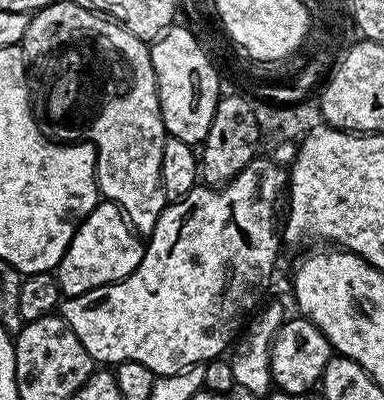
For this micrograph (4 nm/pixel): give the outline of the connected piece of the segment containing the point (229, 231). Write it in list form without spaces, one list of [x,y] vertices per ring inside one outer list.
[[[269,155],[254,157],[251,163],[247,163],[247,167],[243,167],[243,171],[239,171],[239,175],[232,177],[223,186],[214,187],[204,183],[198,184],[185,197],[166,204],[165,210],[159,215],[159,223],[155,223],[155,231],[148,234],[143,259],[131,275],[127,275],[123,280],[110,285],[95,287],[83,295],[65,297],[59,305],[60,317],[67,323],[67,327],[71,327],[71,331],[75,331],[79,343],[83,343],[83,347],[87,347],[87,351],[92,355],[94,362],[101,364],[102,361],[105,364],[102,366],[105,367],[116,367],[124,361],[134,361],[135,363],[143,363],[143,367],[147,367],[157,377],[170,377],[185,369],[192,369],[194,365],[218,360],[234,344],[239,333],[239,327],[244,326],[250,314],[258,308],[259,302],[257,303],[257,300],[264,295],[265,288],[268,287],[269,280],[273,277],[273,264],[277,261],[277,237],[279,241],[278,226],[277,229],[273,226],[273,208],[276,207],[277,200],[280,197],[282,200],[286,189],[286,170]]]

